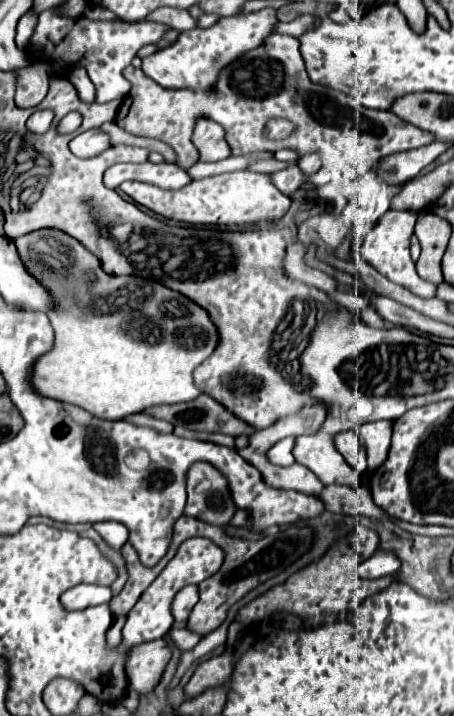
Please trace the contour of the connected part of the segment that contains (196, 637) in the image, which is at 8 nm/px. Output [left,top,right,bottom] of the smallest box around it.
[169,628,201,650]

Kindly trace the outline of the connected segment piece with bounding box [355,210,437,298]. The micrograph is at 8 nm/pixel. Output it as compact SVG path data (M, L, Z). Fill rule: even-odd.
M389 210L379 218L379 224L365 236L361 244L355 246L355 252L361 254L375 270L379 270L383 276L387 276L391 282L405 286L413 294L421 298L433 298L437 294L437 286L423 280L417 270L415 262L411 260L409 246L411 246L411 236L415 228L415 212L399 212L399 210Z

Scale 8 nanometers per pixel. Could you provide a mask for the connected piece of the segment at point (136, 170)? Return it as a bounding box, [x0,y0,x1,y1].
[105,162,193,190]

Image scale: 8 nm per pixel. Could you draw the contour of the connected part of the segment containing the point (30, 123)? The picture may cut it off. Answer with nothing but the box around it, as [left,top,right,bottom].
[27,110,55,134]

